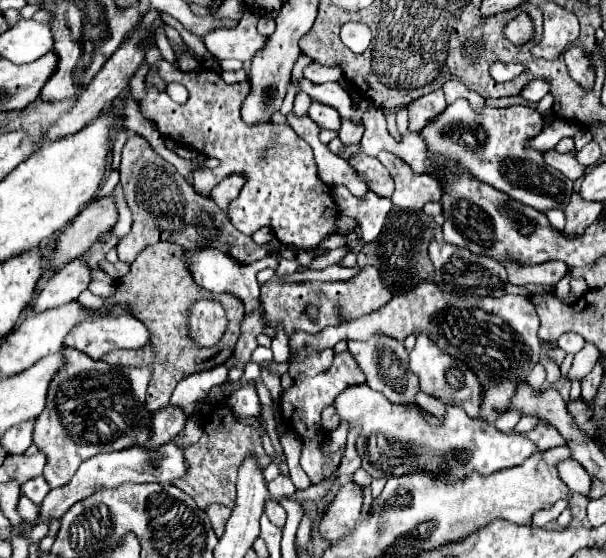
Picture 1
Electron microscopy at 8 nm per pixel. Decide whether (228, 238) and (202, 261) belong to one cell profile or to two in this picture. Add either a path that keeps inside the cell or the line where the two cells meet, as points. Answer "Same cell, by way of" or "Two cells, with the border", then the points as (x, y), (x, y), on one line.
Two cells, with the border (208, 247), (226, 252), (244, 265), (255, 263), (271, 253)

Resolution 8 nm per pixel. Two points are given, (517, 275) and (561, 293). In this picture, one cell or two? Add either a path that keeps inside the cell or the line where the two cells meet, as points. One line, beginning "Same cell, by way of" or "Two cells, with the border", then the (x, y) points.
Two cells, with the border (554, 287), (567, 274), (568, 266)

